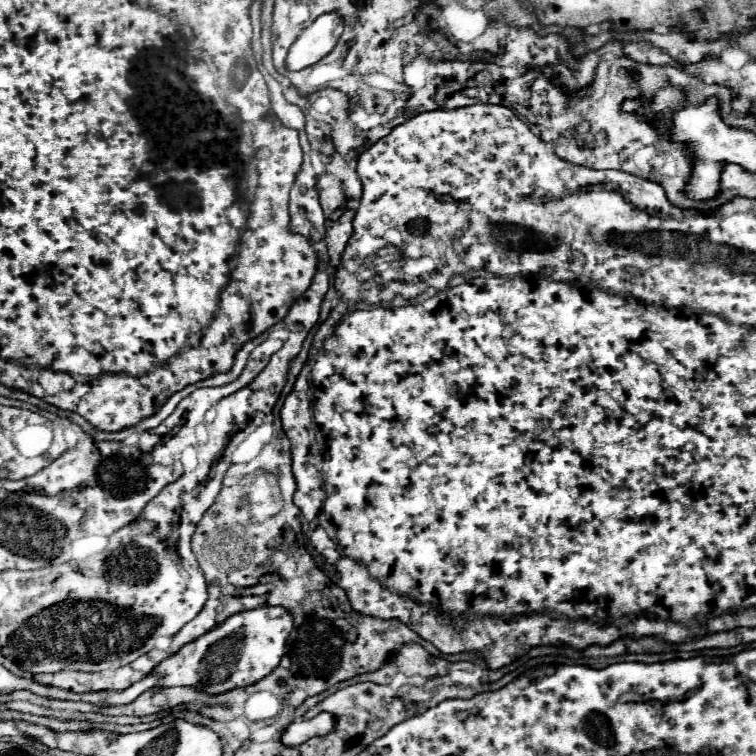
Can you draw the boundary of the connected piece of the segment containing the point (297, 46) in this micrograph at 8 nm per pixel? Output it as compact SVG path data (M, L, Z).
M323 14L311 26L299 34L299 38L291 44L285 66L291 72L305 70L325 58L337 44L345 24L339 14Z

